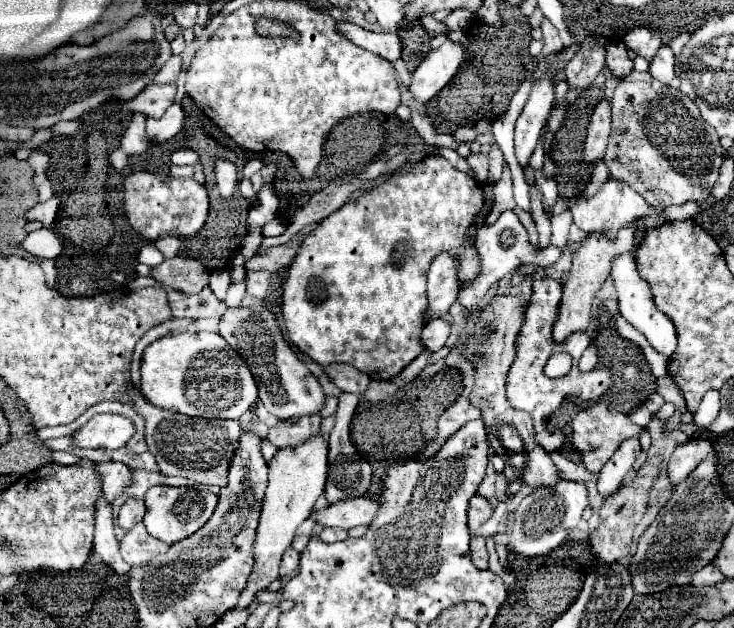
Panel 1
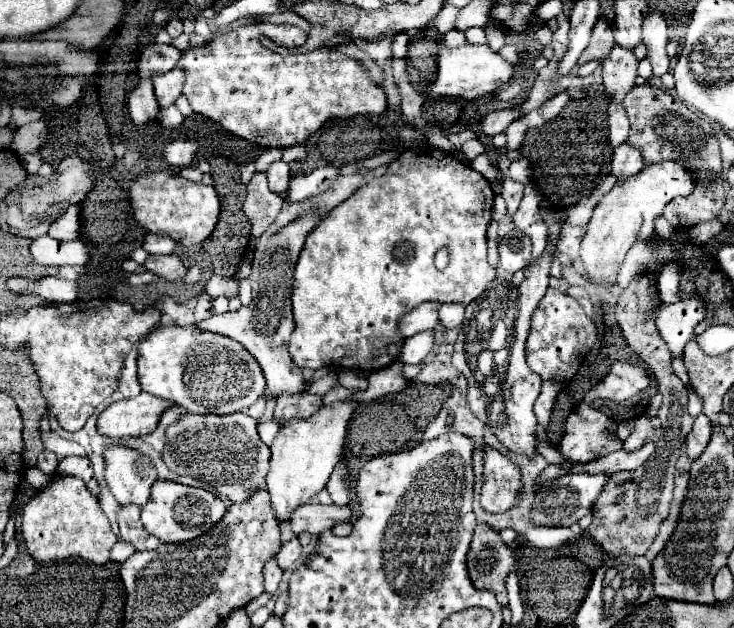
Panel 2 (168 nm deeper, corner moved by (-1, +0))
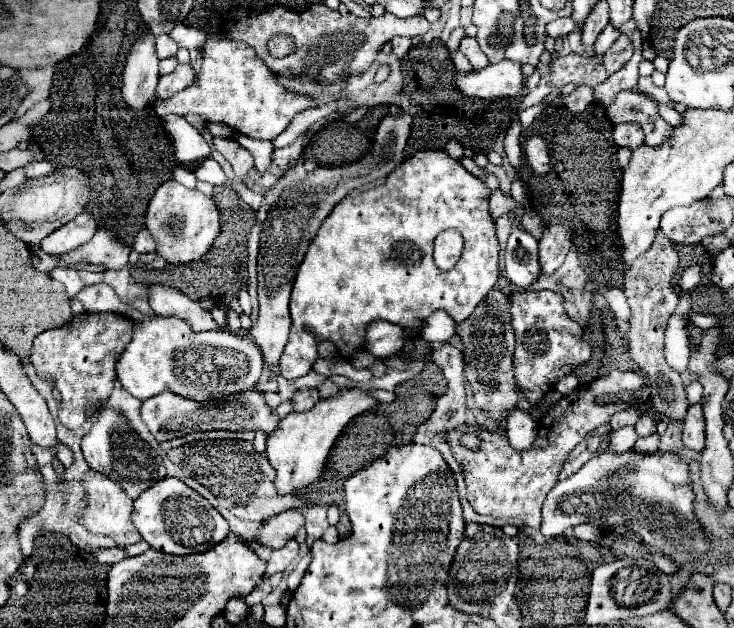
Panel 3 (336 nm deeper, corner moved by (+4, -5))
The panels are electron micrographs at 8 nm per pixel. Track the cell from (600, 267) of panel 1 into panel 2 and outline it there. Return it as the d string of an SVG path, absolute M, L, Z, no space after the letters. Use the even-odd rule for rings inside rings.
M672 161L648 165L636 177L612 187L612 191L604 195L600 203L594 207L594 215L582 239L580 259L584 263L588 279L598 283L616 281L618 269L628 249L632 247L632 243L638 239L652 237L654 219L662 215L664 205L678 195L690 195L692 189L694 189L692 177L686 175L686 171L678 163L672 163Z

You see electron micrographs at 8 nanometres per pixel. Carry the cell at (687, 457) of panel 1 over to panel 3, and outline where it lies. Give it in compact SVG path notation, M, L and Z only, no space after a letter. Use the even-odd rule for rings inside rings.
M701 402L689 406L683 420L683 444L691 450L701 452L705 448L705 420Z

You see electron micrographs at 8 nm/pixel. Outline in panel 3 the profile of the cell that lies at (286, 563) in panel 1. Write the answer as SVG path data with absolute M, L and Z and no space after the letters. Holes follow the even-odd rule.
M291 540L287 546L283 546L281 550L275 550L271 554L271 558L267 560L267 572L265 576L271 576L275 572L283 572L289 568L289 564L297 558L299 554L299 544L295 540Z

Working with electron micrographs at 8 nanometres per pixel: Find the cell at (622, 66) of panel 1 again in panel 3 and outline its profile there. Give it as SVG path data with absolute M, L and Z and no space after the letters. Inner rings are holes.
M621 34L621 36L611 44L611 48L603 54L603 64L605 64L607 74L613 74L613 72L621 70L621 68L631 60L631 54L633 54L631 38L629 38L627 34Z

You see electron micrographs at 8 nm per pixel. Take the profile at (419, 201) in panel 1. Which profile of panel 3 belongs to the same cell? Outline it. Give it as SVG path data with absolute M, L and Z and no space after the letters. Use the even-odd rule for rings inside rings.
M419 150L413 158L405 160L395 172L391 172L383 186L361 192L359 196L343 198L321 224L297 270L291 292L293 326L279 360L281 376L297 380L299 376L305 376L315 362L317 338L311 338L303 326L309 326L317 336L331 340L339 354L347 358L363 348L365 328L373 320L387 320L401 328L419 332L435 310L445 310L455 322L469 318L499 278L499 242L495 234L495 220L489 214L489 196L489 186L471 176L463 164L451 158L445 150ZM447 228L457 228L463 234L465 248L459 262L451 270L443 272L433 260L433 240Z

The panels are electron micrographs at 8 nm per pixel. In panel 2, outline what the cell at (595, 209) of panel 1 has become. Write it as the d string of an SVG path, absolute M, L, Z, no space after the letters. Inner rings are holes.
M622 143L612 157L610 163L610 175L616 177L616 183L622 183L626 179L630 179L630 175L638 175L638 171L642 171L644 163L642 163L642 153L634 147L630 147L628 143Z

